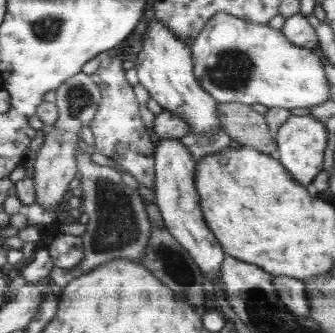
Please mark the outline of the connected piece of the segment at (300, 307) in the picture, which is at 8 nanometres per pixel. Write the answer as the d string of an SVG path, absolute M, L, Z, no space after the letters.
M279 276L272 279L278 296L291 312L301 316L309 316L310 303L308 290L302 280L291 276Z

